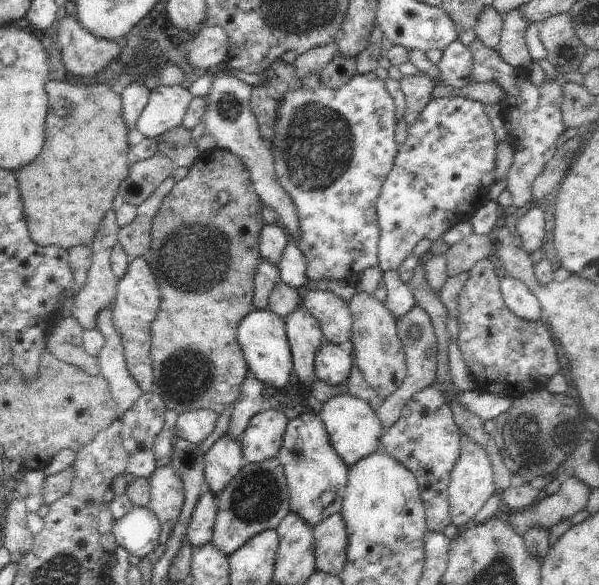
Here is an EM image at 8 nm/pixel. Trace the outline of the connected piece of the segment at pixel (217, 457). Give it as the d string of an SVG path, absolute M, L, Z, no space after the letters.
M227 434L219 438L204 456L207 490L218 499L243 465L240 440L234 441Z

